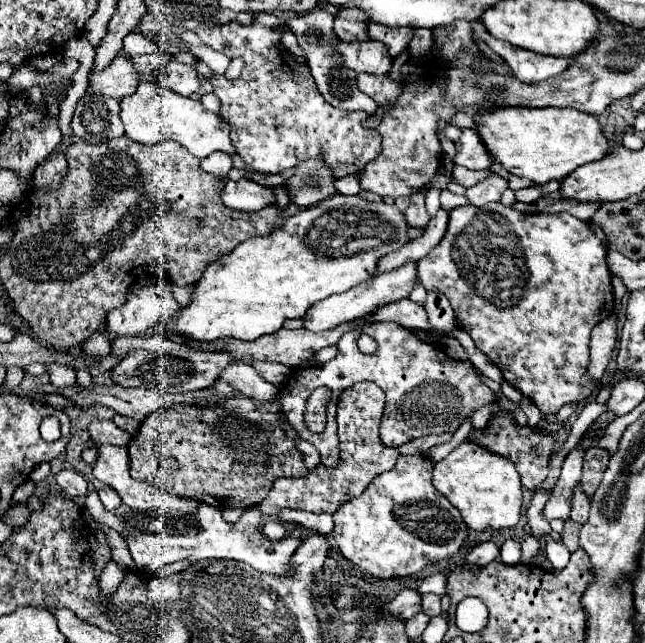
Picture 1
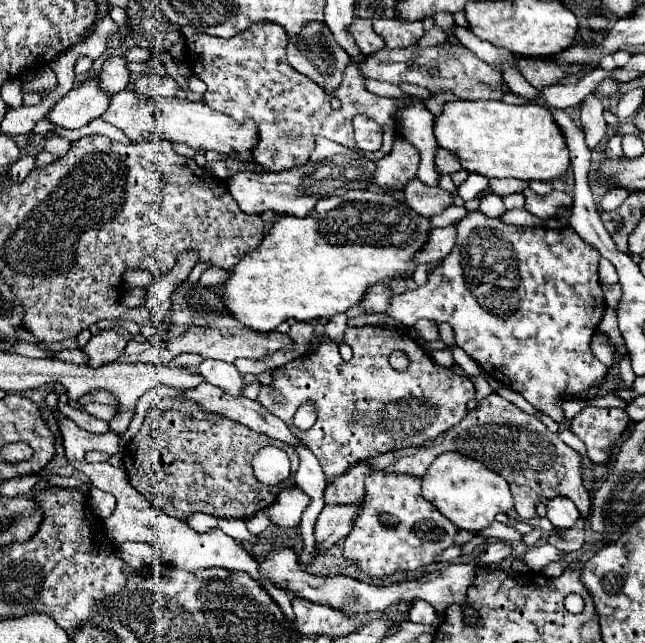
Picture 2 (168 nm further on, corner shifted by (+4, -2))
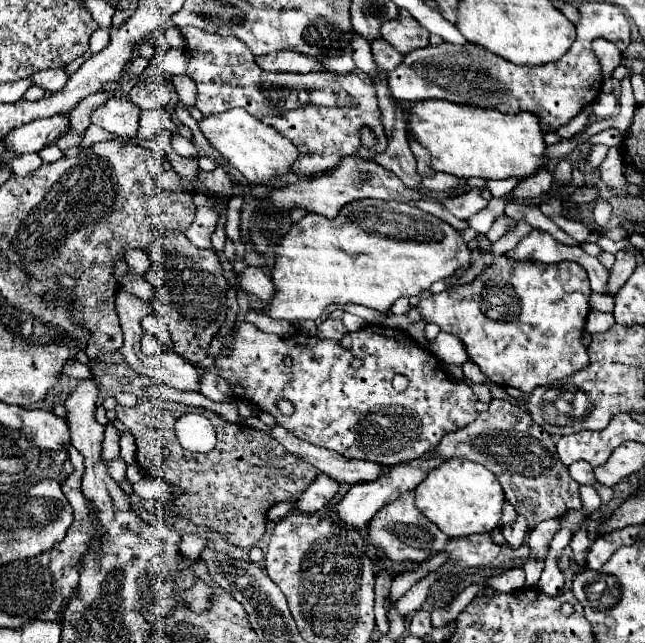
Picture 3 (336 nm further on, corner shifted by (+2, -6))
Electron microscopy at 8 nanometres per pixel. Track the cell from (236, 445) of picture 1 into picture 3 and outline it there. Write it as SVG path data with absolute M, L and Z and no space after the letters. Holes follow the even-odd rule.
M157 401L149 407L143 403L137 403L135 407L115 407L117 419L135 435L135 445L137 445L137 453L135 453L135 463L139 465L141 473L145 477L151 479L163 479L167 483L171 483L173 487L179 487L183 491L183 495L175 495L175 499L169 497L169 501L165 503L165 507L183 521L191 521L195 525L201 527L209 527L213 531L219 531L221 535L225 535L225 541L237 547L253 547L261 541L263 533L265 533L265 523L267 523L267 511L281 503L281 501L293 501L299 497L299 493L303 493L307 489L307 485L311 485L311 481L317 477L319 471L315 471L315 467L311 467L311 463L305 463L291 455L289 451L285 451L285 447L281 447L271 435L267 435L265 431L259 429L251 429L247 425L237 425L237 423L227 423L223 421L219 415L207 411L201 407L193 407L188 405L179 405L173 403L175 409L165 409L159 407ZM194 412L203 413L207 419L211 419L211 423L215 425L215 433L217 433L217 445L215 449L211 449L209 453L191 453L187 449L183 449L177 441L177 435L173 431L173 425L177 421L179 415L183 413Z

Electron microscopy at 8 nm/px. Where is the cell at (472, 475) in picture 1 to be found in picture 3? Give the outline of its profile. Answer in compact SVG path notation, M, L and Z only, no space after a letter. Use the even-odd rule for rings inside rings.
M447 459L439 465L419 487L415 487L417 509L431 519L449 537L467 537L473 533L489 533L501 521L501 509L505 503L503 489L495 475L483 465L467 459Z

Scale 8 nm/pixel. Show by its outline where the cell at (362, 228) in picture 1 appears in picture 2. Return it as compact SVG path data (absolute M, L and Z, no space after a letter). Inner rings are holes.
M347 191L345 197L323 199L309 217L281 217L273 223L261 245L245 255L245 259L231 271L231 277L221 291L225 307L237 321L255 331L275 331L275 327L287 319L313 321L345 313L363 301L367 291L377 283L387 285L393 293L403 293L407 291L405 281L413 277L417 267L413 261L415 253L425 247L431 229L427 217L421 217L409 209L405 201L397 201L387 193Z

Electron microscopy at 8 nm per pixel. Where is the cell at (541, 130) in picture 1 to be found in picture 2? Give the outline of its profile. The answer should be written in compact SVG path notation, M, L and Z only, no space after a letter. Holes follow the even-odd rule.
M447 101L441 115L435 117L435 137L439 147L459 157L465 171L485 177L513 177L513 179L537 179L553 181L565 175L569 167L569 149L565 147L561 129L557 127L551 111L539 105L507 105L503 101Z

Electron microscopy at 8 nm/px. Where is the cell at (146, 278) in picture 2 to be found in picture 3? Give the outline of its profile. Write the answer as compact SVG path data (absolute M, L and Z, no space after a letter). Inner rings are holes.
M127 247L127 249L125 249L125 263L127 263L127 267L129 267L131 273L135 273L135 275L139 275L139 277L145 279L147 267L149 267L149 259L147 259L145 251Z

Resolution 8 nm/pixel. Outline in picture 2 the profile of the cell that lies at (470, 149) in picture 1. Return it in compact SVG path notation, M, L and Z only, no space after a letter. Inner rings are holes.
M437 151L435 153L435 169L439 175L451 175L455 171L461 171L461 165L457 163L457 157L449 155L449 151Z

